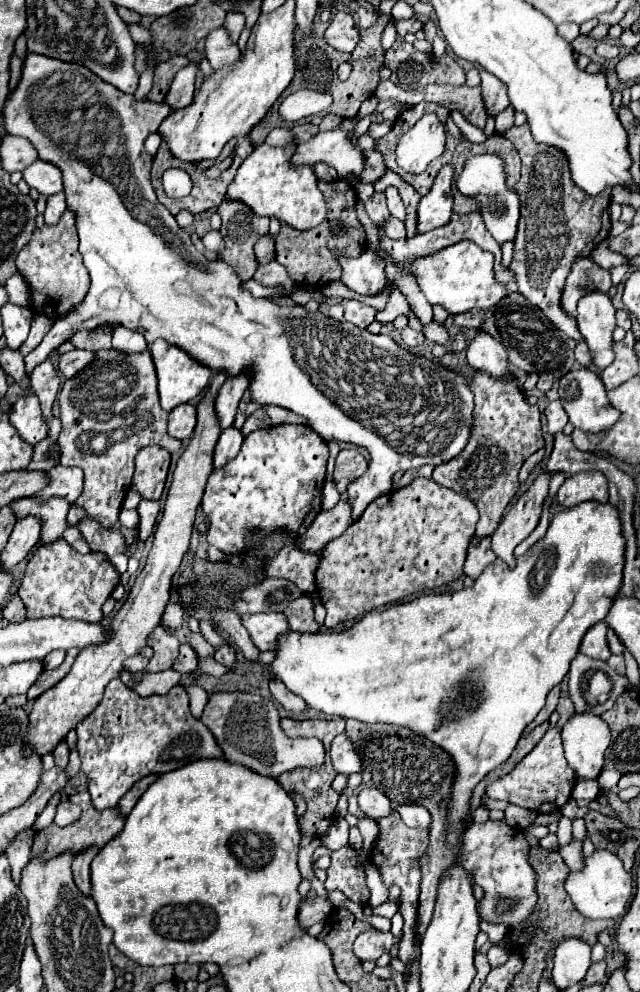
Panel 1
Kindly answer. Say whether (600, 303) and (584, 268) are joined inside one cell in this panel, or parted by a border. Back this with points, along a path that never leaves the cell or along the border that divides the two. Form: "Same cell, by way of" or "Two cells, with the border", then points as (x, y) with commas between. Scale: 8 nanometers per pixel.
Two cells, with the border (576, 319), (577, 305), (585, 295), (588, 295), (588, 292), (598, 291), (603, 292), (604, 294), (608, 293)

